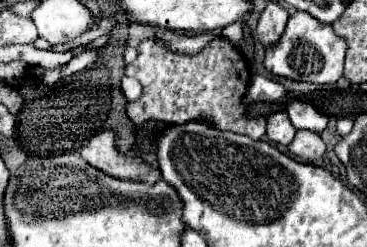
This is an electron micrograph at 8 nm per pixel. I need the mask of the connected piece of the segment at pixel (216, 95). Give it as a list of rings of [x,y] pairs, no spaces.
[[[214,38],[196,56],[174,54],[154,40],[140,42],[136,50],[136,60],[126,66],[126,76],[132,76],[142,84],[142,96],[126,106],[134,124],[140,126],[146,120],[158,120],[166,124],[204,120],[220,130],[246,134],[258,140],[266,134],[266,118],[250,118],[242,102],[252,76],[248,62],[226,38]]]

